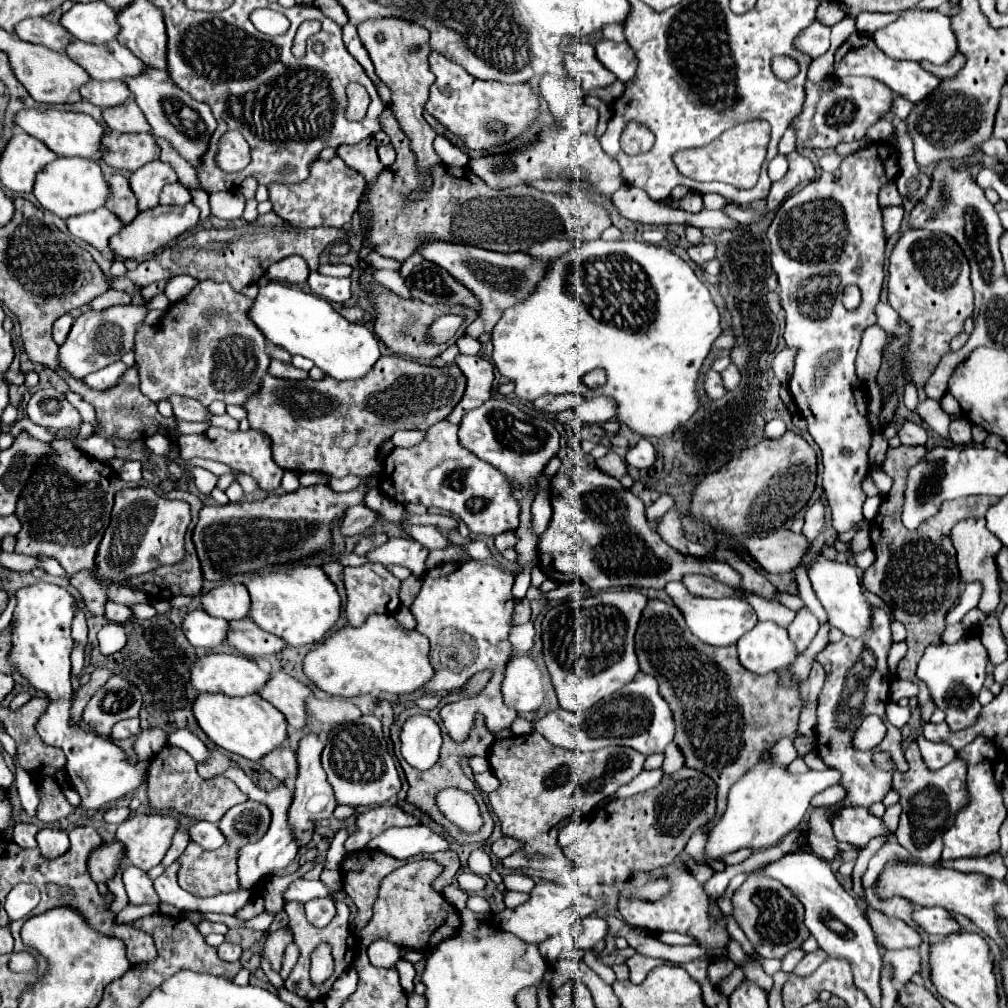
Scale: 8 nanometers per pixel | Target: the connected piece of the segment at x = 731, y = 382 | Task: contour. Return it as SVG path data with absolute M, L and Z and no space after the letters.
M730 364L724 372L722 372L722 378L724 378L724 388L726 390L732 390L738 382L740 382L740 372L734 364Z

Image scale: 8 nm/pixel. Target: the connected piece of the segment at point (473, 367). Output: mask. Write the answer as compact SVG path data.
M458 354L456 356L456 364L464 372L464 376L468 378L468 386L466 386L466 392L464 392L462 400L458 402L458 406L446 418L452 424L458 424L458 420L466 412L474 410L476 406L482 406L490 398L492 380L494 380L494 366L492 366L492 362L488 362L486 358L482 358L478 354L474 354L474 356Z

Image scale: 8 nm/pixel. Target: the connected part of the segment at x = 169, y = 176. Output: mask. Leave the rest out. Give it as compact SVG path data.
M162 160L148 162L146 166L132 172L130 186L138 198L138 208L150 210L158 206L158 194L166 184L172 184L172 182L178 182L176 170Z

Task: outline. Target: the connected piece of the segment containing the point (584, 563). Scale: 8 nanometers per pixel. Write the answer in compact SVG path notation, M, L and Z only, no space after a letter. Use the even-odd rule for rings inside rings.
M592 464L576 466L566 474L566 480L562 474L556 474L550 500L554 514L540 538L540 568L558 572L548 578L560 584L582 582L594 592L622 586L660 590L670 580L682 580L684 574L702 572L716 582L738 588L738 572L732 566L714 558L694 560L664 544L660 534L648 526L642 500Z

